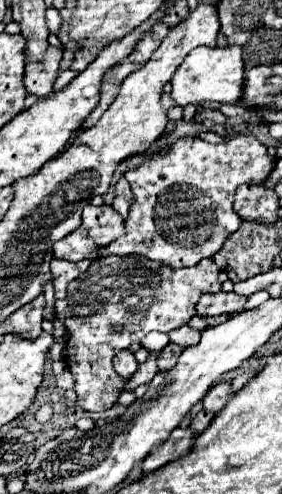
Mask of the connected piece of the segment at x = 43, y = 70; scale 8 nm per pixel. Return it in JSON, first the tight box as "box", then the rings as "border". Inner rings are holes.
{"box":[25,47,63,97],"border":[[[49,47],[45,59],[41,63],[29,63],[25,67],[25,89],[31,95],[37,97],[47,97],[52,93],[53,84],[59,73],[59,63],[61,63],[63,51]]]}

